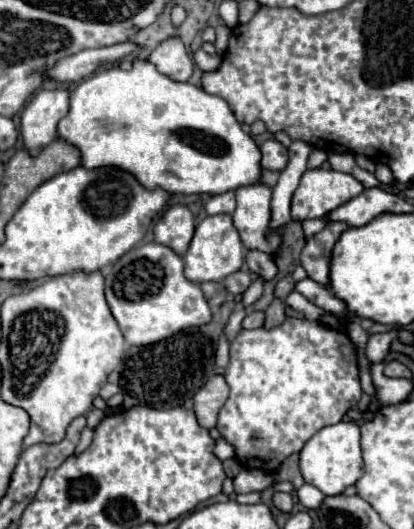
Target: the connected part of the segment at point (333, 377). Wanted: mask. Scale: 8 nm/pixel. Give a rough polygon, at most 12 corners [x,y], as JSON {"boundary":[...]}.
{"boundary":[[287,317],[231,343],[217,429],[277,471],[363,391],[347,333]]}

